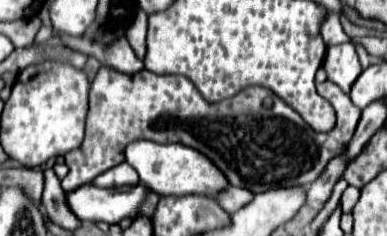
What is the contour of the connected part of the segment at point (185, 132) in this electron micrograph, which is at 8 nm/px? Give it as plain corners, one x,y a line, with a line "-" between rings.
101,65
89,91
85,139
81,147
65,155
69,173
61,185
67,193
71,193
81,185
91,183
97,175
123,163
123,149
135,139
193,147
209,157
231,185
247,187
253,193
309,185
319,177
331,157
345,151
361,117
361,111
351,105
349,95
345,95
335,83
321,83
319,93
337,113
337,125
329,133
313,131
301,115
271,89
247,87
231,99
209,103
199,95
187,77
155,75
151,71
127,75
113,67

